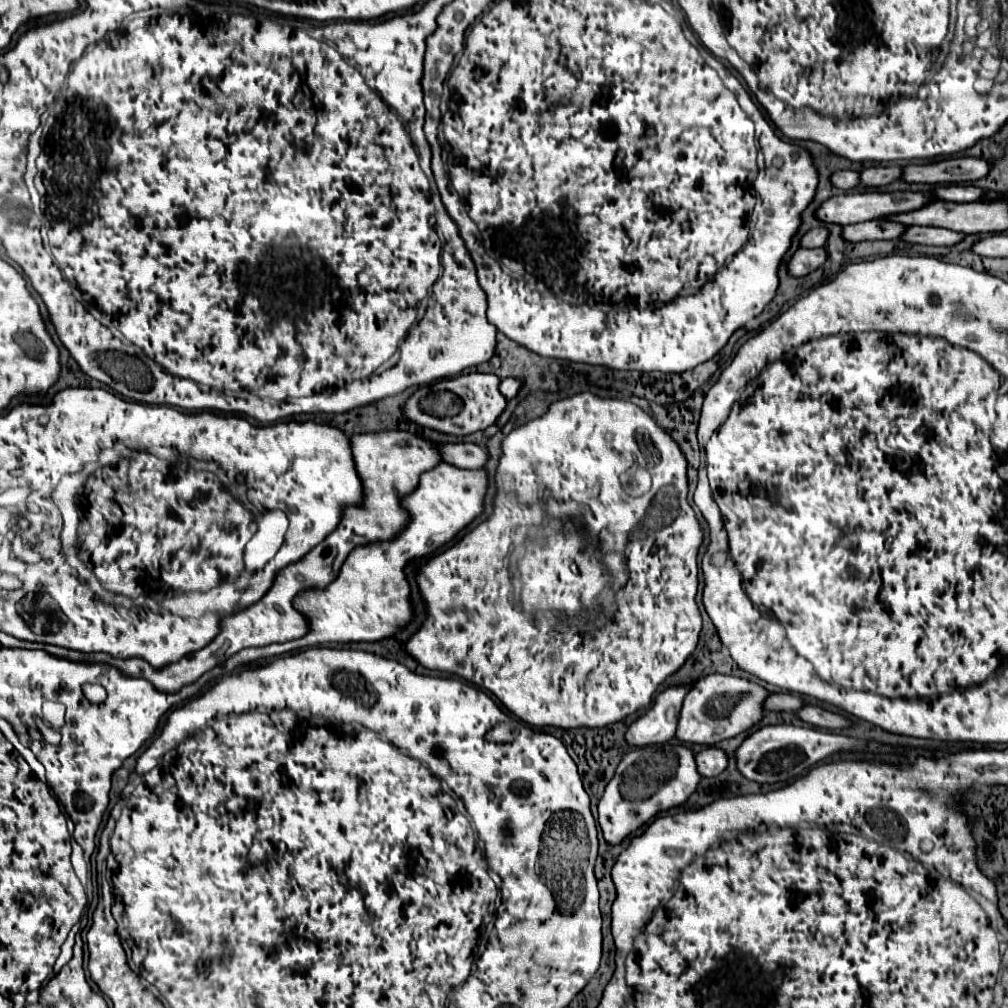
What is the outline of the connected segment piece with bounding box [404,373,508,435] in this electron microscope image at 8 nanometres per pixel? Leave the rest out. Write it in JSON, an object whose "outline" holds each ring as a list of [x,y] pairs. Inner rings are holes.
{"outline":[[[466,373],[466,375],[454,377],[454,379],[444,379],[444,381],[426,385],[426,387],[418,389],[406,401],[404,415],[406,415],[406,419],[410,419],[410,421],[414,421],[414,423],[418,423],[422,427],[430,427],[430,429],[436,429],[436,431],[442,431],[442,433],[450,433],[450,435],[470,435],[474,431],[484,431],[486,427],[490,427],[490,425],[496,423],[496,419],[502,415],[502,411],[508,405],[506,397],[498,391],[500,381],[502,379],[498,375],[490,375],[490,373]],[[436,391],[452,391],[454,395],[458,395],[460,401],[462,401],[462,411],[458,415],[452,415],[452,417],[438,417],[438,415],[426,413],[422,409],[422,401],[430,393],[436,393]]]}

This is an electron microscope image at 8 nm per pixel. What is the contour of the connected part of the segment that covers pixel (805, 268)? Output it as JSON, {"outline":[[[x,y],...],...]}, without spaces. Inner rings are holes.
{"outline":[[[824,247],[818,249],[798,249],[794,253],[794,257],[788,263],[788,271],[796,277],[800,275],[808,275],[812,271],[816,271],[820,265],[824,265],[824,261],[828,259],[828,251]]]}

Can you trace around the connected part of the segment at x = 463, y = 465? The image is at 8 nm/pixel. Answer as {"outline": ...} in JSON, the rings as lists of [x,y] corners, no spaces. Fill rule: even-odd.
{"outline":[[[446,443],[440,447],[442,459],[460,469],[480,469],[488,463],[488,449],[476,443]]]}

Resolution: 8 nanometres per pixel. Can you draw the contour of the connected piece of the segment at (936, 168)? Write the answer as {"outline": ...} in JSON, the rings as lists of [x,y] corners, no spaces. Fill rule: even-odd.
{"outline":[[[958,157],[942,159],[924,165],[904,167],[902,181],[908,183],[970,183],[986,177],[992,169],[992,163],[982,157]]]}

